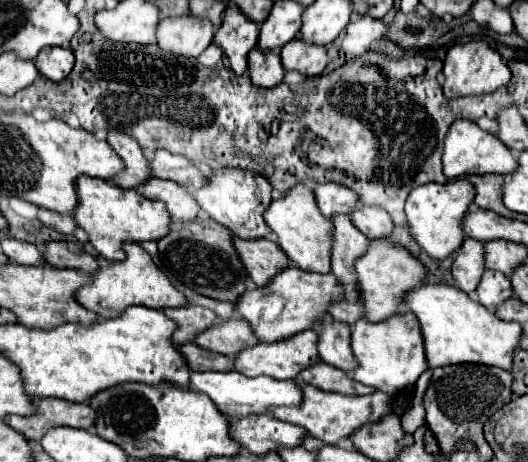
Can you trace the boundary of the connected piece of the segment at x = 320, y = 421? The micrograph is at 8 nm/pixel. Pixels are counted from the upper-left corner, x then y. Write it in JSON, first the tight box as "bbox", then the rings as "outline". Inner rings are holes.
{"bbox":[268,383,392,443],"outline":[[[296,383],[302,391],[302,401],[300,405],[292,405],[292,407],[274,407],[268,409],[270,415],[274,415],[280,421],[286,423],[294,423],[298,427],[304,427],[312,437],[324,441],[324,443],[338,443],[340,439],[348,437],[352,431],[356,431],[358,427],[362,427],[368,421],[378,421],[382,415],[392,411],[392,397],[388,397],[388,393],[372,393],[372,395],[362,395],[362,397],[342,397],[338,393],[322,393],[320,389],[314,389],[306,383]]]}

